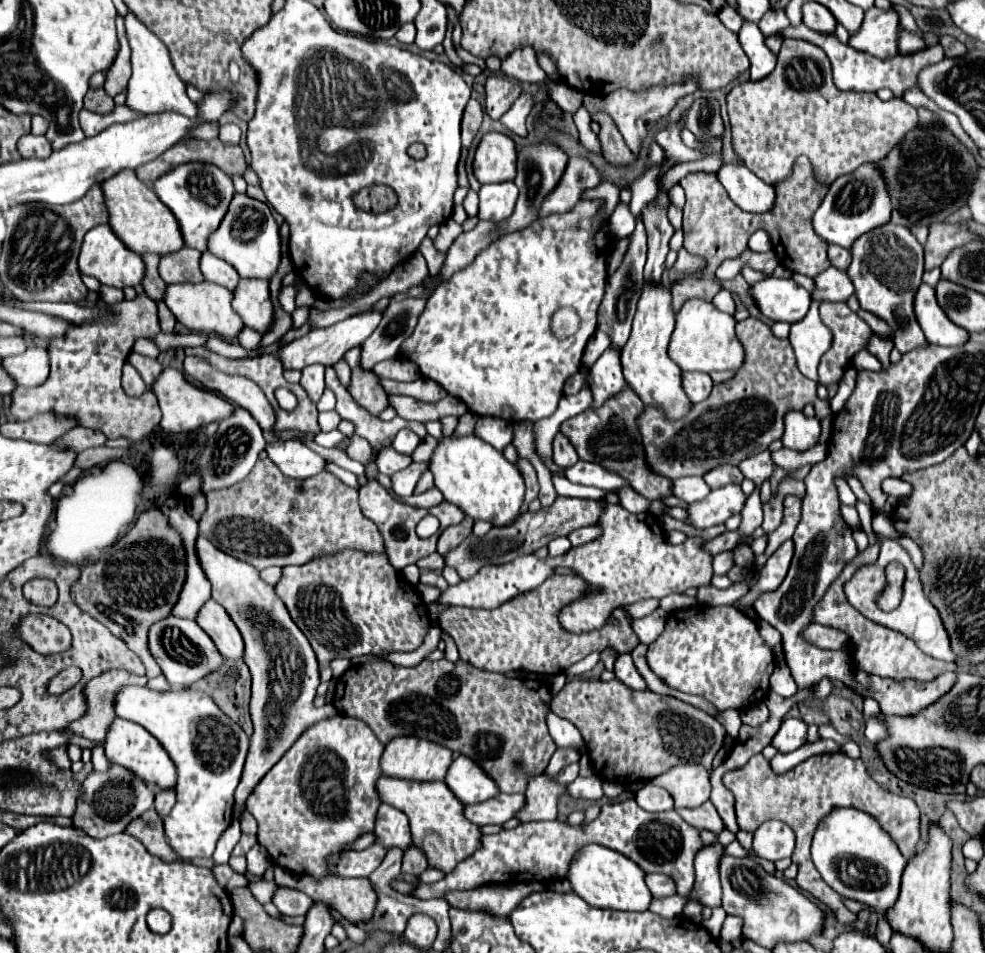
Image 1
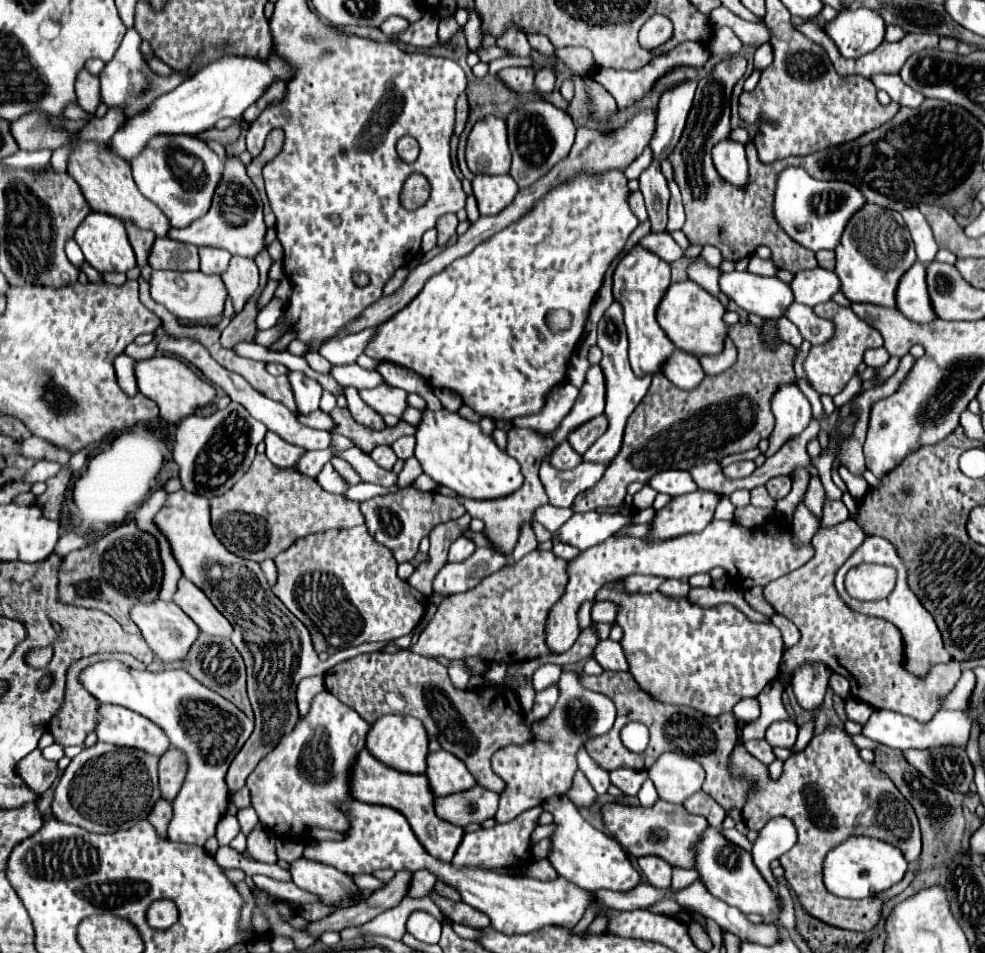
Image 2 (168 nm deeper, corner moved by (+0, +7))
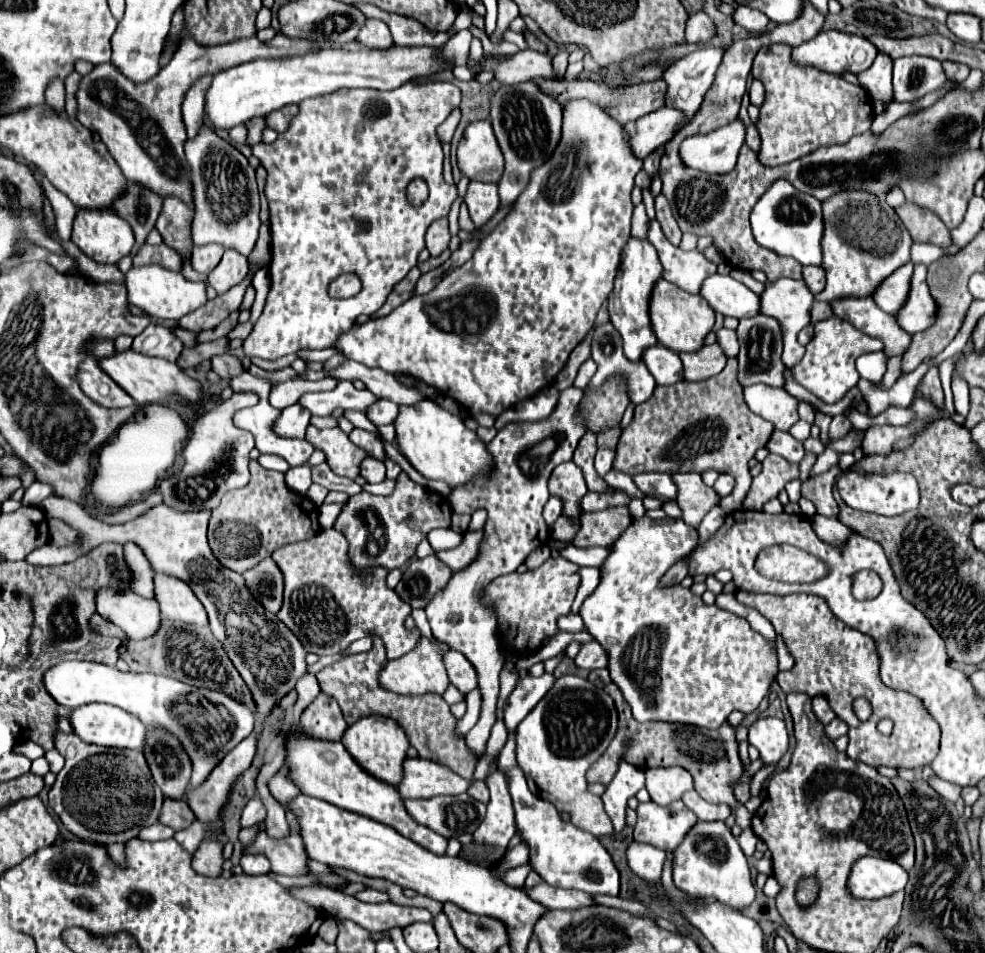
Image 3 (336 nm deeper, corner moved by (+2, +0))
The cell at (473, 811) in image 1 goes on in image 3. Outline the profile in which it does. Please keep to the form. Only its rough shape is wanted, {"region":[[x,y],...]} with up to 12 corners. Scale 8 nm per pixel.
{"region":[[466,792],[406,800],[422,826],[446,838],[474,832],[486,804]]}

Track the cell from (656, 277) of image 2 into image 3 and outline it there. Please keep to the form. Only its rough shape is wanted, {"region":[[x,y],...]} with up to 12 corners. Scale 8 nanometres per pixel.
{"region":[[630,238],[608,296],[624,356],[658,344],[650,296],[662,278],[650,242]]}

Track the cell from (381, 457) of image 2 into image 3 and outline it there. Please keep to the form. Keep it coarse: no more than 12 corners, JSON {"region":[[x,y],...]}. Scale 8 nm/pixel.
{"region":[[366,458],[362,476],[368,482],[386,480],[386,466],[382,460]]}

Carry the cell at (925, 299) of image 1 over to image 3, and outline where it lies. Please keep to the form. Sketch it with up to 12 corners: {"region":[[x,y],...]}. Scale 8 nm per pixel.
{"region":[[914,264],[882,282],[874,302],[892,316],[904,308]]}

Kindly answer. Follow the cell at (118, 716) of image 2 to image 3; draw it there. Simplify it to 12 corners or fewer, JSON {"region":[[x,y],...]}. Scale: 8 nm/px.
{"region":[[110,704],[74,708],[88,744],[144,750],[146,726]]}

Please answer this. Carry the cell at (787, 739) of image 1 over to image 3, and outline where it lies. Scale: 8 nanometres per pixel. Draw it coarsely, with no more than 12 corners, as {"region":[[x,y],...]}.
{"region":[[758,718],[748,742],[760,750],[764,764],[788,752],[784,720]]}

